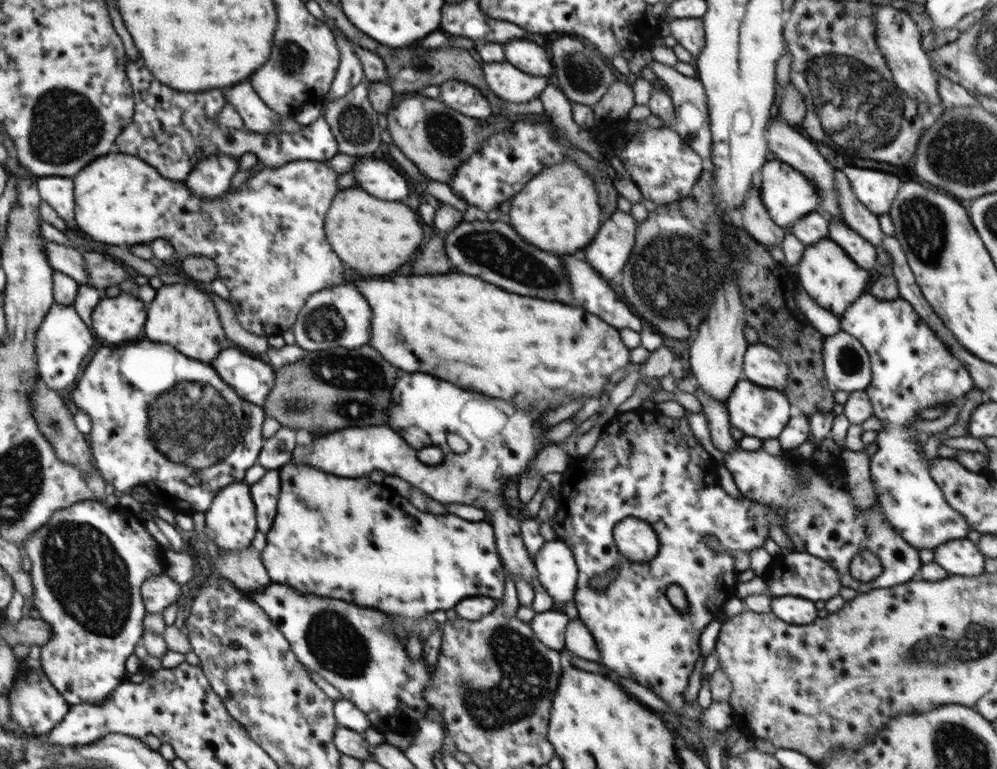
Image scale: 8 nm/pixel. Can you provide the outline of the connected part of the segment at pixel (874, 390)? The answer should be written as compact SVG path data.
M864 291L844 311L839 321L841 330L857 338L871 360L872 378L865 392L870 397L872 414L883 423L883 431L877 434L878 450L870 458L870 478L875 488L874 498L882 507L890 528L918 552L923 548L933 551L950 540L967 538L972 529L966 519L946 502L942 489L930 477L934 460L927 460L920 444L914 442L914 438L921 435L925 439L925 436L912 430L911 423L922 420L919 418L922 409L940 407L941 404L952 403L959 396L965 397L975 386L970 371L902 297L891 301L878 300L872 293Z

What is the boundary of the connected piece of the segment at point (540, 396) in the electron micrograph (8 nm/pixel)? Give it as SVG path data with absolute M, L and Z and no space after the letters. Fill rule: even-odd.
M449 271L436 276L372 276L354 282L350 273L348 282L356 285L370 303L373 316L370 346L400 373L432 374L460 388L512 402L516 409L530 407L538 400L550 402L557 409L574 401L574 397L599 398L610 376L631 362L631 350L622 342L619 329L599 316L560 302L508 294L477 276ZM396 334L402 334L404 341L398 341Z

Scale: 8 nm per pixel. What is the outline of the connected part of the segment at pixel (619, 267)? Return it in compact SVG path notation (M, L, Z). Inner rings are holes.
M618 210L610 218L601 223L601 227L596 233L596 236L585 249L588 262L601 277L611 282L614 276L623 271L635 245L637 225L638 223L631 213Z

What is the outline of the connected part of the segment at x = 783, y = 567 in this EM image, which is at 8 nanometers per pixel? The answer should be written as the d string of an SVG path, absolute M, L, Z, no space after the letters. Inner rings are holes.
M785 552L782 564L770 570L764 579L770 587L772 597L797 596L816 602L817 600L830 600L839 594L843 586L838 580L837 572L825 560L816 558L806 552Z

